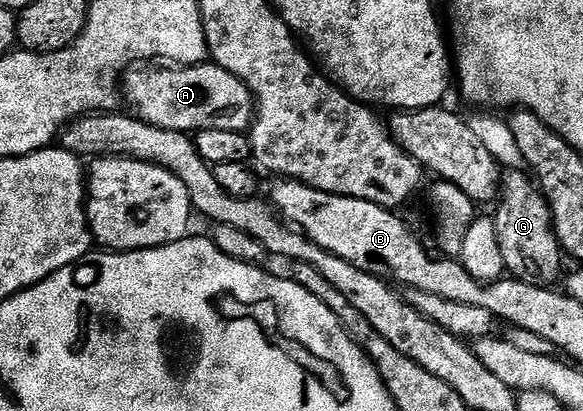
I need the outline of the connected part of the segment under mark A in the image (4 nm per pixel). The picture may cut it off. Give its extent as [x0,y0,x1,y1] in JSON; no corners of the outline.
[122,60,254,132]

